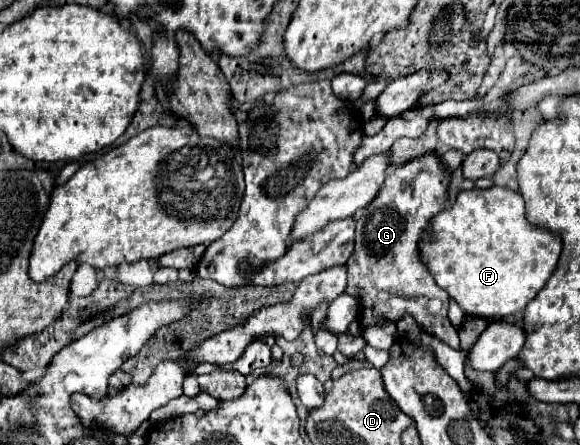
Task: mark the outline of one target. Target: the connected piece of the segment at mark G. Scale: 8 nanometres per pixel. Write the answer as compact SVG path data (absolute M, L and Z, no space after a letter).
M433 152L387 174L379 194L355 224L355 250L347 260L345 292L359 300L361 326L369 326L371 322L397 324L403 316L413 316L427 334L459 350L457 328L447 318L449 296L429 276L417 250L421 234L429 228L429 220L445 208L447 186L449 176L443 176L439 156Z

